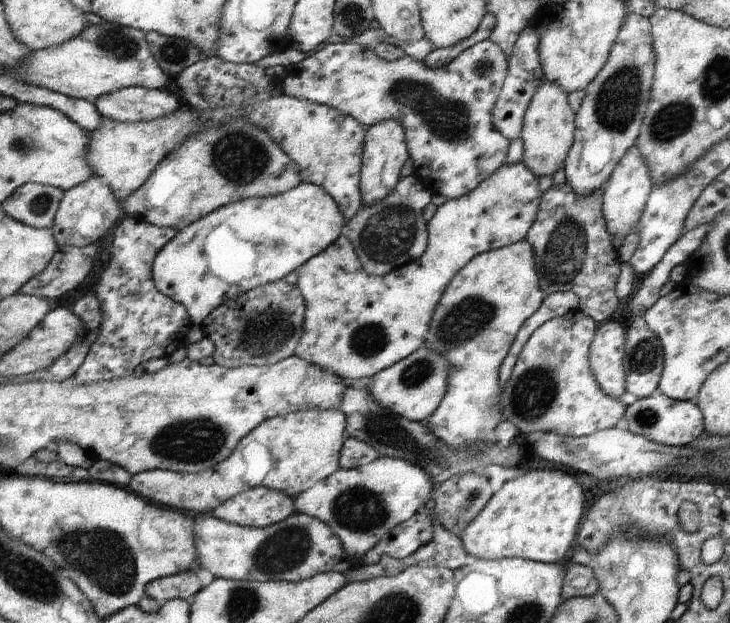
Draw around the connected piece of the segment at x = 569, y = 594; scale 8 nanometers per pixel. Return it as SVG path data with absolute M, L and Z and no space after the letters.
M568 564L564 584L562 584L562 600L569 598L590 596L598 592L598 582L593 570L586 565Z

